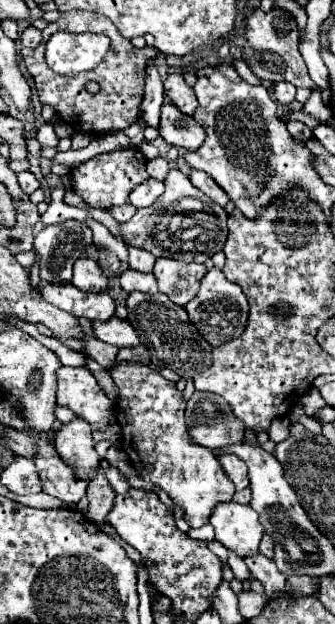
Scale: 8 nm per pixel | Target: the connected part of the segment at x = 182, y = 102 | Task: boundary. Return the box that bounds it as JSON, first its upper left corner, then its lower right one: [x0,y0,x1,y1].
[165,72,197,116]

